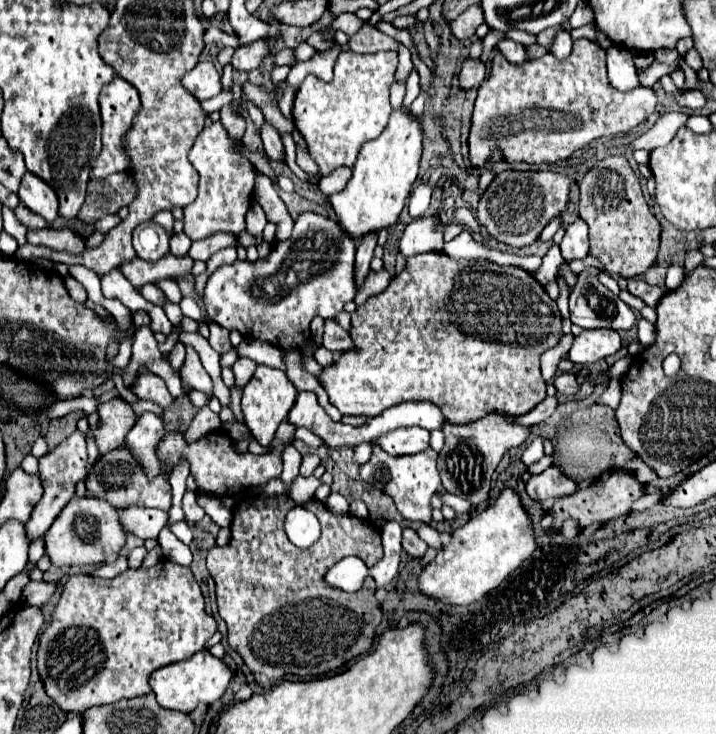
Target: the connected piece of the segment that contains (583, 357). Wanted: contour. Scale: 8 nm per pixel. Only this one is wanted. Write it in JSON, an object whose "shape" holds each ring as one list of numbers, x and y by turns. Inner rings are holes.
{"shape":[[583,330,575,336,569,360,575,364,593,364,621,350,621,338,615,330]]}

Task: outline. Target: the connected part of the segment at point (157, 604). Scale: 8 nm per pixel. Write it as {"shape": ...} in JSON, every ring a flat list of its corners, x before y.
{"shape":[[163,558,147,570,129,568,115,580,75,574,63,586,51,624,39,638,37,668,41,680,45,682,47,694,65,712,81,714,91,706,149,694,149,676,153,670,185,660,203,650,215,632,215,618,205,612,203,592,187,566,179,566]]}

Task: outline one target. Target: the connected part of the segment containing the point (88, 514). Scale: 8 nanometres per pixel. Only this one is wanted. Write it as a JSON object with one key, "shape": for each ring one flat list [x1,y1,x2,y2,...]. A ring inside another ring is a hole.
{"shape":[[73,498,45,532,45,552,55,566,99,564,115,558,125,546,125,540,127,532,123,530,119,514,113,506,99,498]]}

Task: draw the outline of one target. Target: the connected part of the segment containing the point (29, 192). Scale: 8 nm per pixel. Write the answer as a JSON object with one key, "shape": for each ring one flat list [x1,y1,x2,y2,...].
{"shape":[[25,172,17,196,31,212,41,214,47,224,53,224,55,218,59,216,57,214,57,194,55,194,55,190,47,182,41,182,35,174]]}

